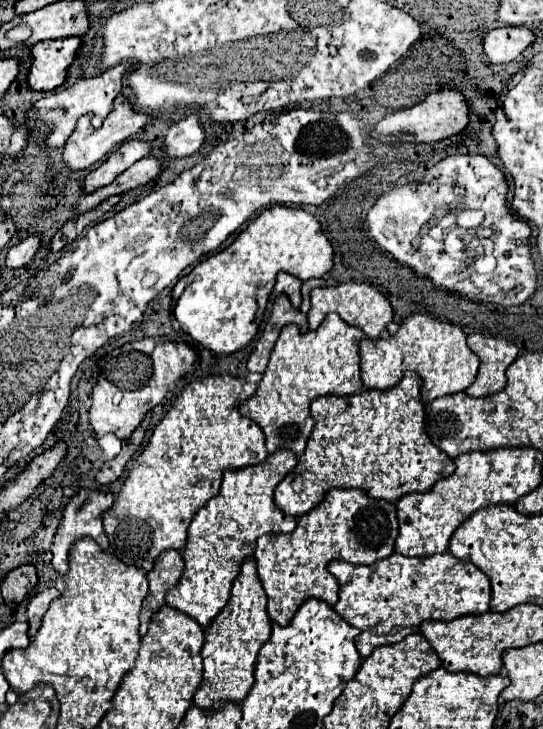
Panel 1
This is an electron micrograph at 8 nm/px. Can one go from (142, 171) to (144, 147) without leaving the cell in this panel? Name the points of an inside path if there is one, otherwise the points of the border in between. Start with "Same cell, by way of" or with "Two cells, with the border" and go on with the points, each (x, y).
Two cells, with the border (106, 186), (111, 184), (113, 180), (117, 179), (119, 174), (125, 172), (127, 168), (136, 164), (141, 158), (146, 158), (150, 155)

